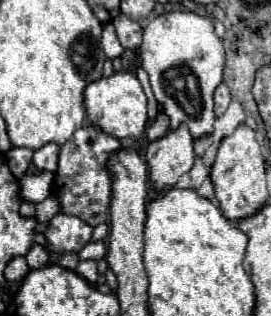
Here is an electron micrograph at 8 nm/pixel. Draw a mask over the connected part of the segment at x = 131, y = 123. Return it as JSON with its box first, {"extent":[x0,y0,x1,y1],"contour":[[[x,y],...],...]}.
{"extent":[85,71,149,139],"contour":[[[119,71],[111,77],[89,83],[85,89],[85,107],[89,121],[115,139],[139,139],[145,133],[149,121],[147,97],[141,89],[137,75],[129,71]]]}

